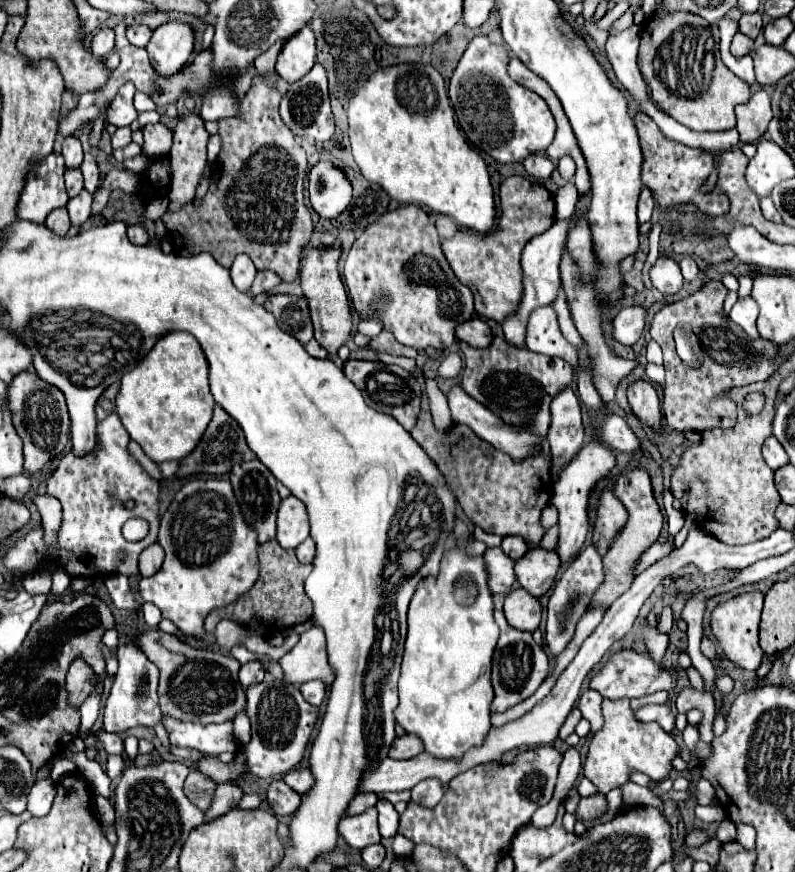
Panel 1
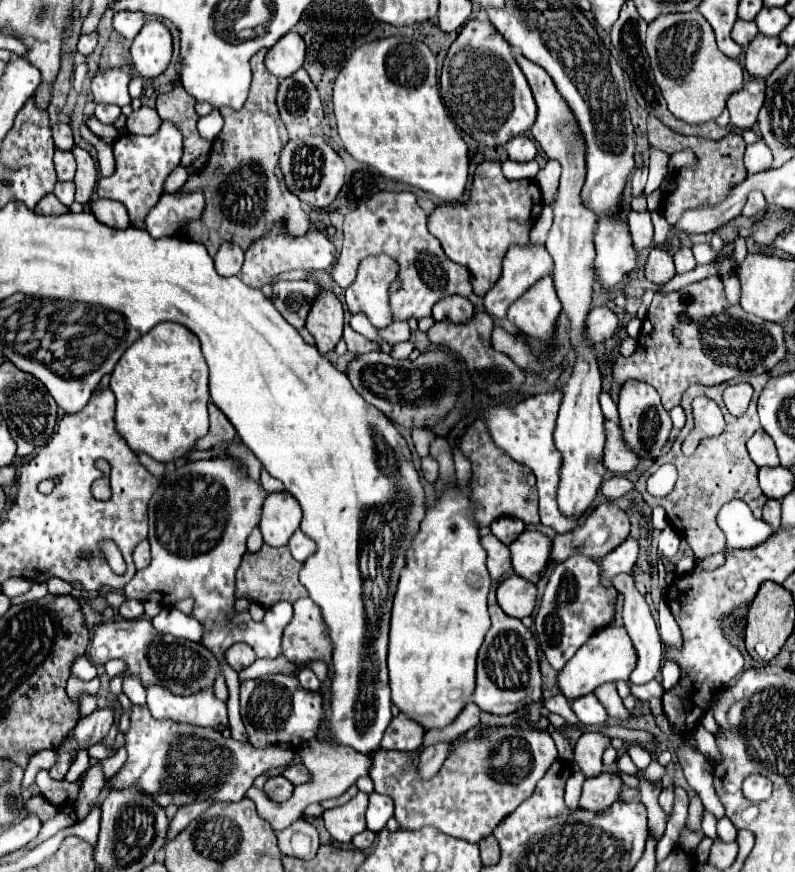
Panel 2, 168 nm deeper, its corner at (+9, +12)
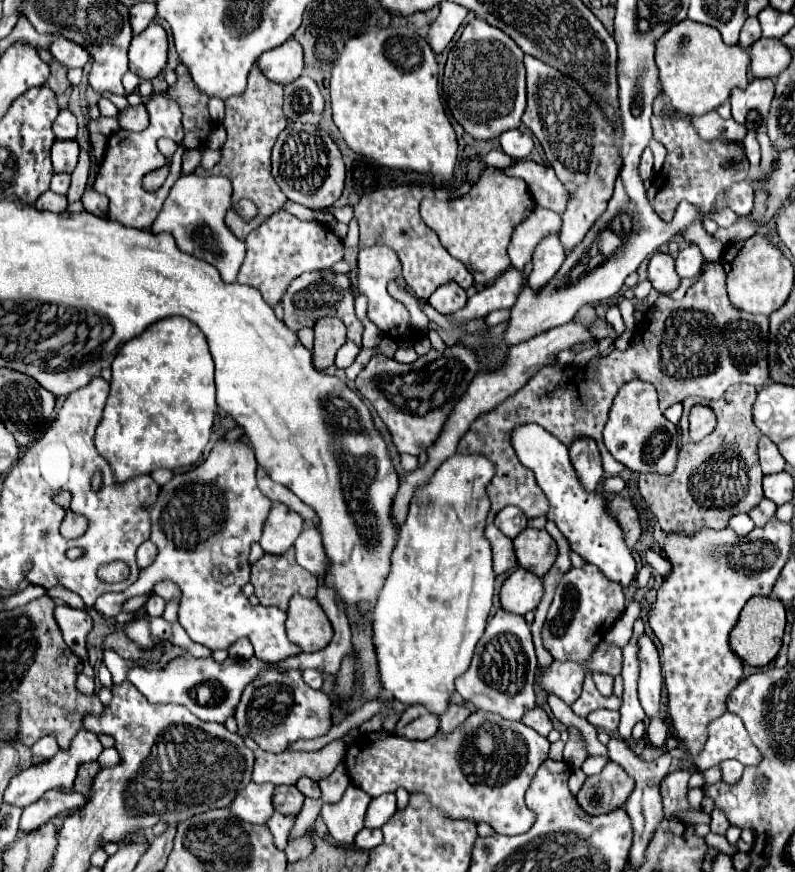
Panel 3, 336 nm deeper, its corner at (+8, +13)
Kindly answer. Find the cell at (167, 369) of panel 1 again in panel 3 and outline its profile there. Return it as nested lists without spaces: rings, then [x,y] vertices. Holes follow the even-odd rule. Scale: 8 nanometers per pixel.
[[[166,317],[148,327],[140,337],[128,341],[112,361],[110,395],[104,417],[96,429],[96,449],[110,461],[116,481],[152,473],[156,467],[176,469],[192,465],[200,459],[210,439],[214,413],[214,361],[210,357],[206,337],[188,319]]]

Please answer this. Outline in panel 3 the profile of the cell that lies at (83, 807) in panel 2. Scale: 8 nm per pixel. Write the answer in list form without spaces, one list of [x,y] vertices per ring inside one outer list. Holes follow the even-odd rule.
[[[114,747],[104,749],[104,751],[100,753],[100,757],[98,757],[98,765],[100,765],[100,767],[112,767],[112,765],[116,765],[118,761],[120,761],[120,755],[118,755],[118,751],[116,751]]]

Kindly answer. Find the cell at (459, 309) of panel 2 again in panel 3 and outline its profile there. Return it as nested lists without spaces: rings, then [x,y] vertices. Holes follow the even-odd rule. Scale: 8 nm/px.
[[[444,283],[440,285],[440,289],[436,289],[436,293],[432,293],[432,297],[428,299],[428,303],[438,311],[438,313],[444,313],[444,315],[452,315],[460,309],[464,309],[466,305],[466,291],[456,285],[456,283]]]

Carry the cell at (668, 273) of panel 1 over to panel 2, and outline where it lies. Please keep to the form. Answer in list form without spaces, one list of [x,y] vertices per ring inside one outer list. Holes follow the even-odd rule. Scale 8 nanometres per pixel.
[[[653,248],[645,262],[645,278],[653,284],[665,284],[675,276],[673,256],[665,248]]]

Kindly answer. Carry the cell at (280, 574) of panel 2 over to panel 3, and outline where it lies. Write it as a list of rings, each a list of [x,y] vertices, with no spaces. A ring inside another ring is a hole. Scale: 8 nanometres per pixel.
[[[288,549],[284,555],[264,555],[252,565],[254,593],[262,605],[274,605],[282,611],[288,609],[292,595],[300,593],[304,597],[316,597],[318,577],[296,565],[294,549]]]

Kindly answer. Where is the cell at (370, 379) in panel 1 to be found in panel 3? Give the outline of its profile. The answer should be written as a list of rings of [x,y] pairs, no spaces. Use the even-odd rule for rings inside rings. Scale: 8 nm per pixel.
[[[452,345],[444,351],[430,349],[426,355],[408,365],[384,355],[374,355],[370,363],[358,373],[356,391],[376,407],[378,415],[388,425],[398,451],[420,455],[436,443],[448,415],[476,373],[476,355],[464,345]]]

